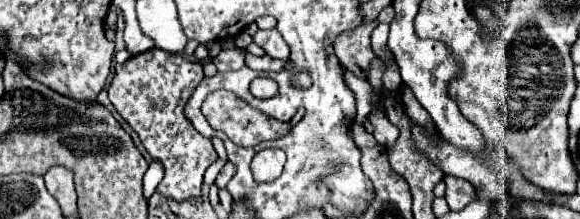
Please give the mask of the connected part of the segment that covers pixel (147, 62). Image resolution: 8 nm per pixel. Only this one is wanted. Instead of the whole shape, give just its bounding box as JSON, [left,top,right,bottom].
[108,49,218,201]

